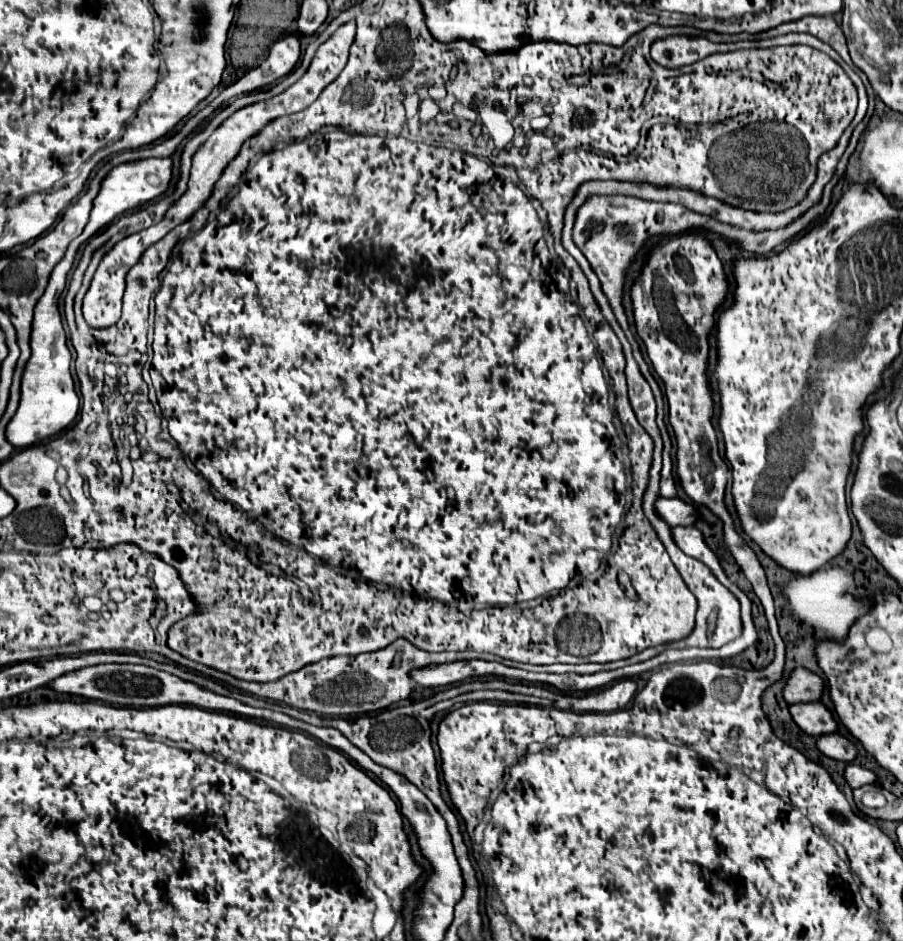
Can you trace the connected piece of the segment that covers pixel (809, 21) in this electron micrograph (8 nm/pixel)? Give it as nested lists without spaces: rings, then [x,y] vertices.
[[[805,16],[797,22],[787,22],[783,26],[767,30],[761,34],[761,38],[771,38],[771,36],[779,36],[779,34],[789,34],[789,32],[809,32],[809,34],[817,36],[819,40],[829,44],[837,54],[841,54],[849,66],[853,66],[853,62],[847,54],[845,36],[843,36],[841,28],[837,26],[837,22],[833,20],[833,16]]]

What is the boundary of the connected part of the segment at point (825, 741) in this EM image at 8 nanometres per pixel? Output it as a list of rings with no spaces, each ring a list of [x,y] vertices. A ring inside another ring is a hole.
[[[827,734],[827,736],[821,736],[817,740],[817,748],[829,756],[829,758],[835,758],[835,760],[841,760],[841,762],[853,762],[857,758],[857,744],[853,744],[847,736],[843,734]]]

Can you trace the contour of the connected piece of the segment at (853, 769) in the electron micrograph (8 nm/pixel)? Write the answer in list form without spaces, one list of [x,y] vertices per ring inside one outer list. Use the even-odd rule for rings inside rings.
[[[849,764],[845,768],[845,780],[849,782],[851,788],[861,788],[865,784],[873,784],[877,780],[877,776],[867,768],[861,768],[857,764]]]

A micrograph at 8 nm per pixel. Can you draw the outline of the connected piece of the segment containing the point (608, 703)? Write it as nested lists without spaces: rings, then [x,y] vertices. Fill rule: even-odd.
[[[619,680],[603,692],[587,694],[585,698],[571,698],[571,710],[577,712],[615,712],[625,708],[635,696],[637,686],[633,680]]]

